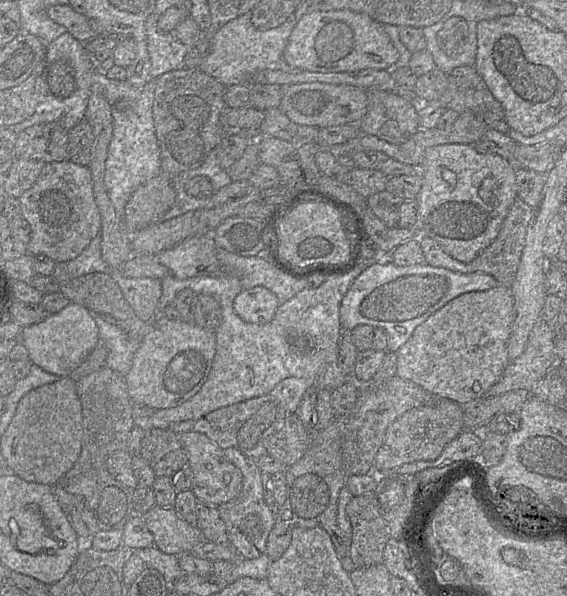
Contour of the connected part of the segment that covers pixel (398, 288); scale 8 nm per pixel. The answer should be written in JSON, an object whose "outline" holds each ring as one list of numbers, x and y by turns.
{"outline":[[379,260,367,267,351,284,340,305,340,324,343,331,358,325,382,327,388,333,387,351,397,353,416,327,454,298,472,291,487,291,498,286,489,274,459,273,427,263,397,266,389,260]]}

